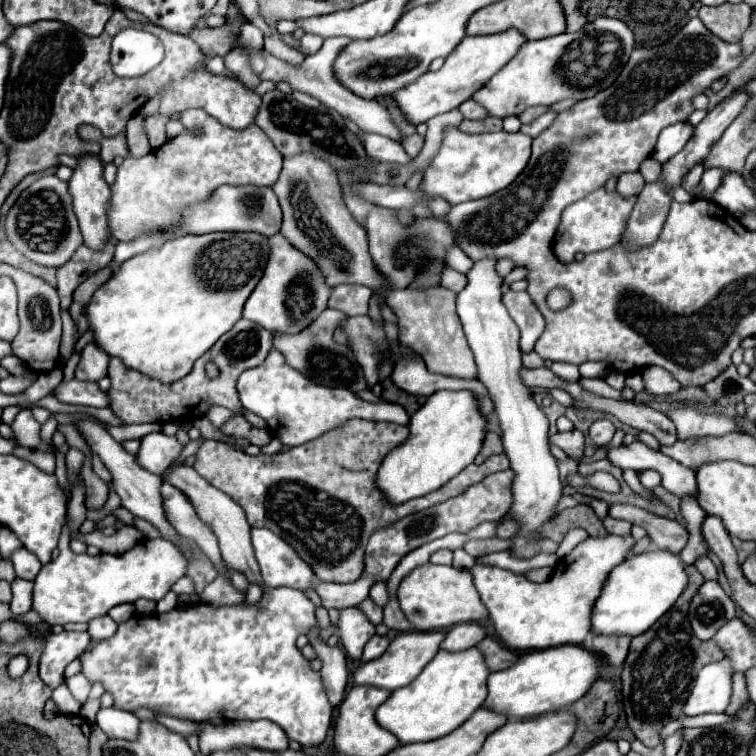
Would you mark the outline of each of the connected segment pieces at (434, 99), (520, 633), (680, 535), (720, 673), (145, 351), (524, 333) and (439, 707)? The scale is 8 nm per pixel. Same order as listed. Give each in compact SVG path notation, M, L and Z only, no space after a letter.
M505 30L493 36L465 36L461 44L447 56L445 64L437 72L427 72L413 84L397 90L393 94L399 108L405 112L407 120L415 126L427 122L429 118L459 108L465 100L469 100L507 60L511 60L519 48L525 44L525 36L519 30Z
M605 534L579 542L573 552L559 560L551 580L543 584L529 582L521 574L497 566L473 566L475 588L489 610L501 642L513 650L541 650L561 644L581 644L591 632L591 608L601 594L609 572L619 566L635 546L633 536Z
M611 504L609 506L611 518L621 518L631 524L639 524L647 530L654 545L663 550L681 552L689 540L689 532L683 524L671 518L661 518L657 514L651 514L643 508L637 508L633 504Z
M723 658L719 662L707 664L695 682L695 688L691 696L687 698L687 704L683 712L687 716L707 714L707 712L725 712L725 708L731 702L731 660Z
M215 232L171 238L167 244L127 260L121 264L119 272L115 272L111 280L95 292L87 308L95 342L109 356L121 358L129 368L135 368L151 378L161 382L181 380L191 372L193 362L241 318L243 304L261 280L269 254L271 246L267 236L257 232Z
M509 290L507 294L503 294L503 304L507 306L513 322L519 326L521 350L531 352L537 338L541 336L541 332L545 328L545 320L541 316L541 312L537 310L537 306L533 304L533 300L529 298L527 292Z
M479 648L463 652L443 652L423 668L423 672L409 684L391 694L391 698L377 708L377 722L393 732L401 744L429 742L459 728L487 698L489 668Z

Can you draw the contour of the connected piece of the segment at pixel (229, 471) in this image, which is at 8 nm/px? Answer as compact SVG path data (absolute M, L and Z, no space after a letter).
M355 418L311 442L277 454L249 456L223 442L207 440L195 454L195 470L209 484L231 496L245 510L253 528L265 526L293 544L299 556L313 566L319 580L353 582L363 572L365 546L377 528L459 496L485 476L509 468L509 458L505 454L497 454L481 466L467 466L441 486L441 490L411 502L387 504L379 488L375 488L375 472L379 470L383 456L397 448L407 436L407 426Z

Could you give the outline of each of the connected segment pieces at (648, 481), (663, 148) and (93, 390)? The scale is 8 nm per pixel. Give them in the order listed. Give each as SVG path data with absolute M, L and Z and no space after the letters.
M643 470L643 472L639 474L639 480L641 480L641 484L643 484L647 490L653 490L655 486L661 484L659 474L657 474L655 470Z
M681 122L681 124L673 124L673 126L667 126L661 134L659 134L659 140L657 140L657 146L655 146L655 152L653 152L653 158L657 162L667 162L671 156L675 156L685 144L687 140L693 136L693 126L689 122Z
M75 378L63 380L51 394L65 404L79 404L79 406L93 406L93 408L109 406L107 394L101 392L95 382L81 382Z

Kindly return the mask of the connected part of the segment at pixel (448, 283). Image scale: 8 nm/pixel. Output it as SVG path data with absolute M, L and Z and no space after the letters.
M445 266L439 284L443 288L453 290L453 292L461 292L465 288L465 284L467 284L467 276L461 274L461 272L457 272L457 270L453 270L453 268L449 268L449 266Z

